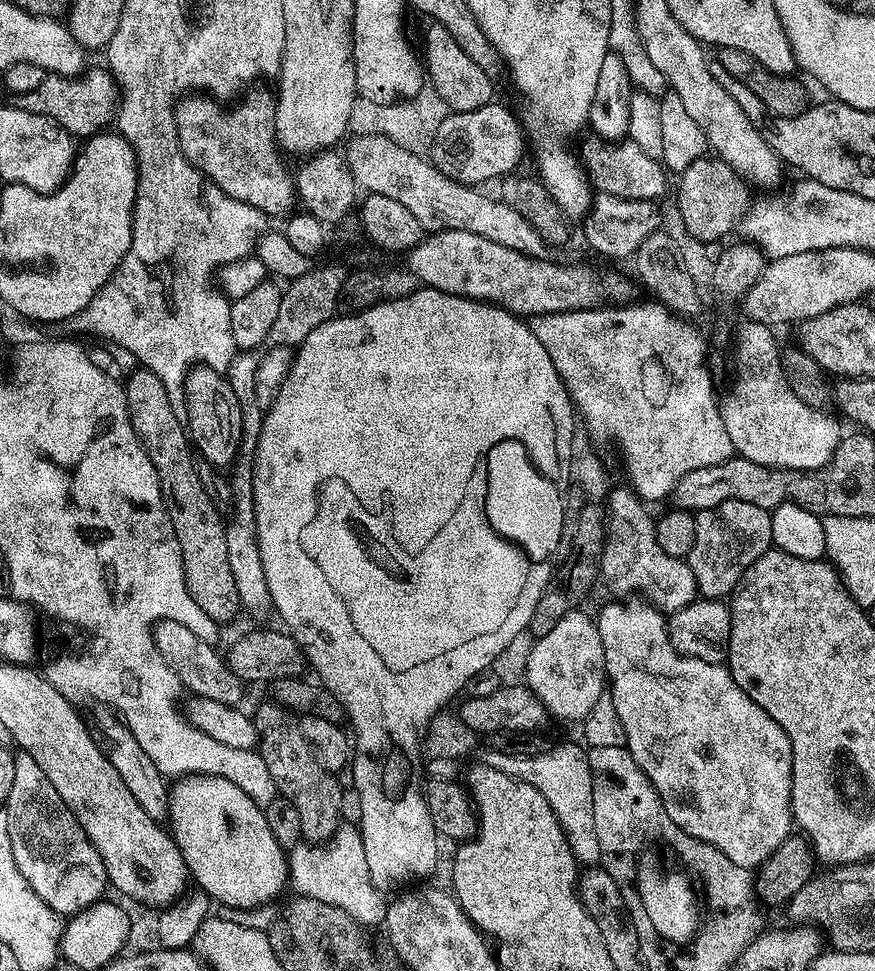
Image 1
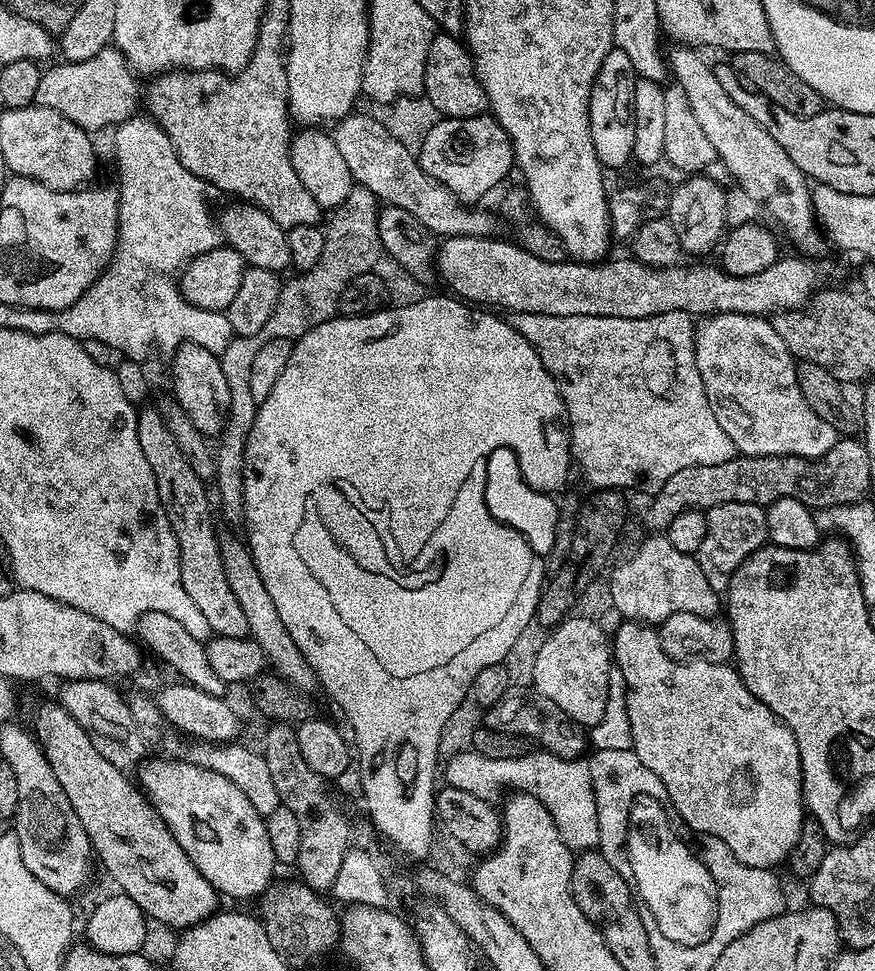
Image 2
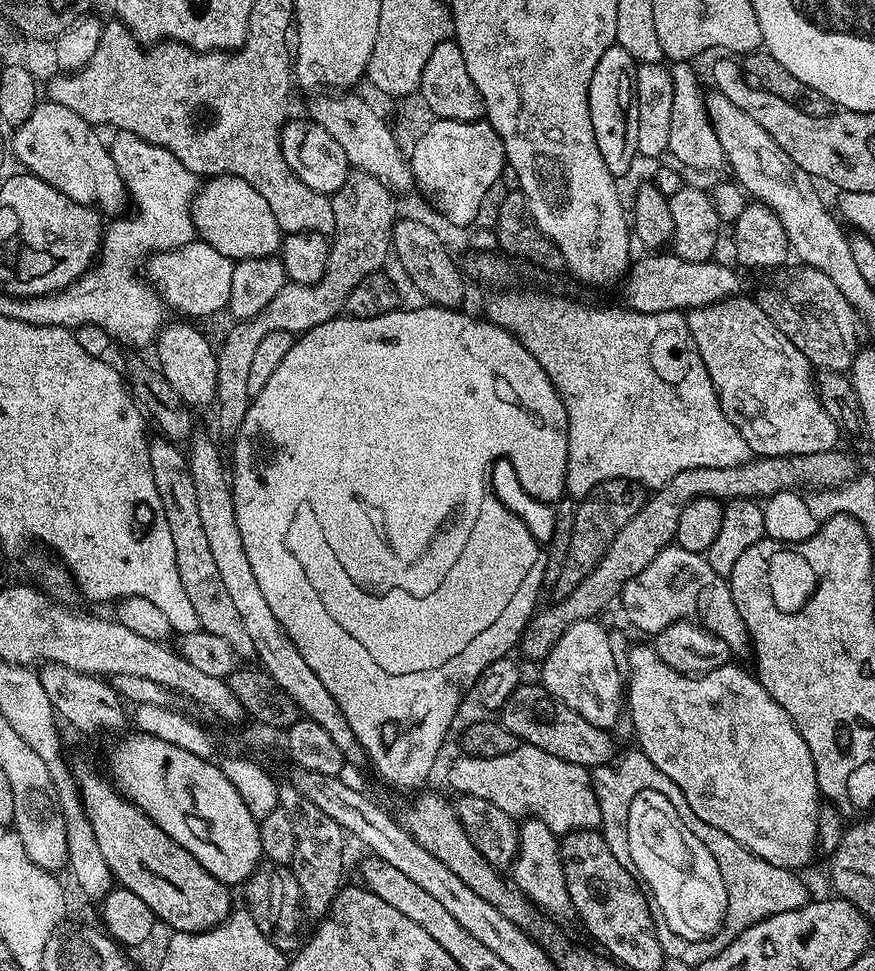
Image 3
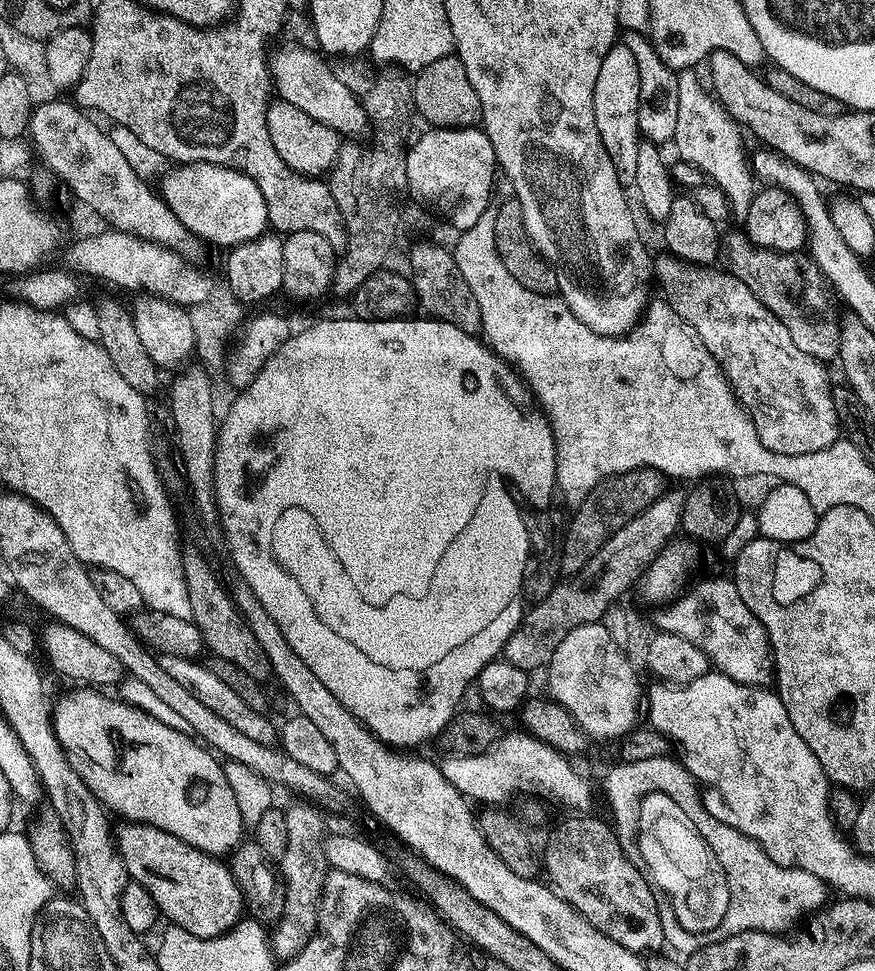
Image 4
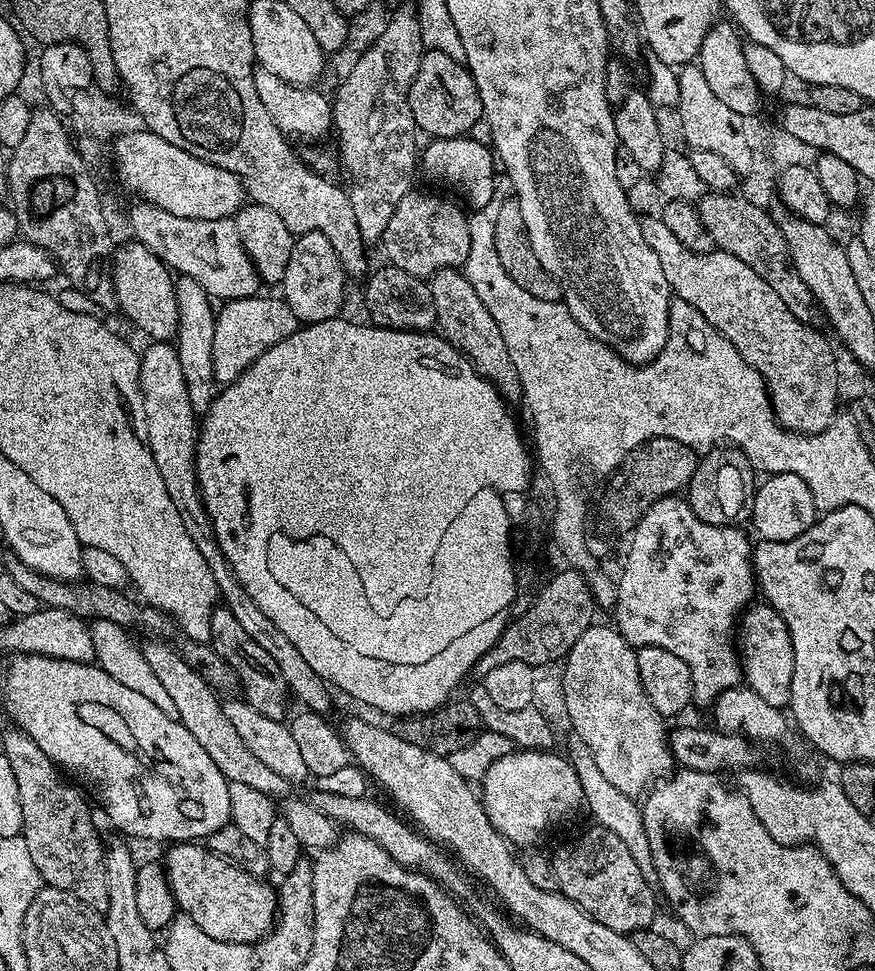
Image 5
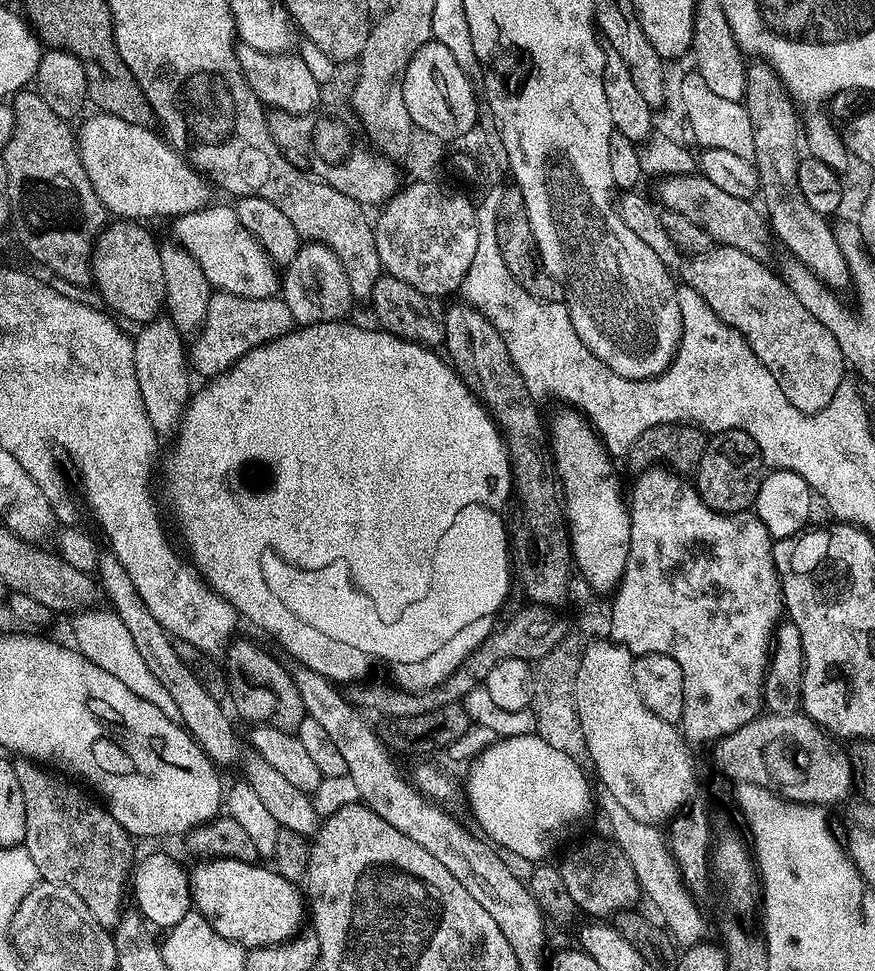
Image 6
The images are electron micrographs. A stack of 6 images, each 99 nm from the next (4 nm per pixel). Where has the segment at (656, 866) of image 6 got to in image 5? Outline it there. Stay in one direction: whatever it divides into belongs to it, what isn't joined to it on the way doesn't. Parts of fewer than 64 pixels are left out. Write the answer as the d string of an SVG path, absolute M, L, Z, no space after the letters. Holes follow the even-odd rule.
M573 731L567 733L568 741L565 742L563 751L566 758L574 766L574 770L578 774L578 782L582 786L582 794L584 795L584 804L586 808L592 811L592 816L597 825L605 827L606 830L613 831L626 844L632 858L638 866L642 874L649 881L653 881L657 877L655 859L653 851L650 849L645 828L643 828L643 820L641 809L631 796L623 794L618 790L618 786L613 786L602 770L598 767L598 762L594 762L594 754L590 754L590 746L586 746L586 742L582 742L582 738L578 738L578 734Z

